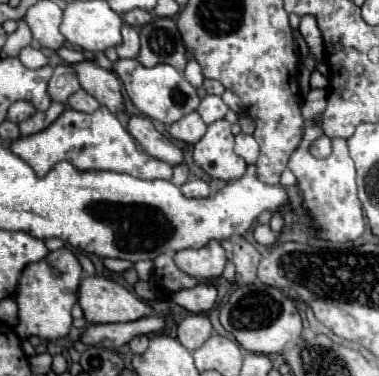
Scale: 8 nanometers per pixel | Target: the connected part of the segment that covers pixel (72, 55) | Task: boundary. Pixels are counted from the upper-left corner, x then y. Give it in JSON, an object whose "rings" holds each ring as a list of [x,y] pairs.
{"rings":[[[62,47],[57,51],[57,54],[67,63],[74,64],[84,60],[84,54],[80,50],[75,50],[68,47]]]}

